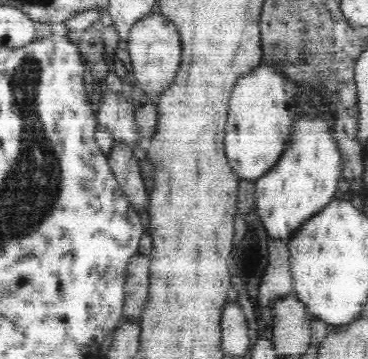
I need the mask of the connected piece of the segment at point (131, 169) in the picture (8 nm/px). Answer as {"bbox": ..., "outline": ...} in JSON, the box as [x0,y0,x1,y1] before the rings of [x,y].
{"bbox":[107,144,149,211],"outline":[[[115,144],[107,155],[109,166],[119,183],[119,188],[127,196],[131,206],[137,211],[149,211],[149,186],[140,173],[139,159],[133,155],[131,147]]]}

